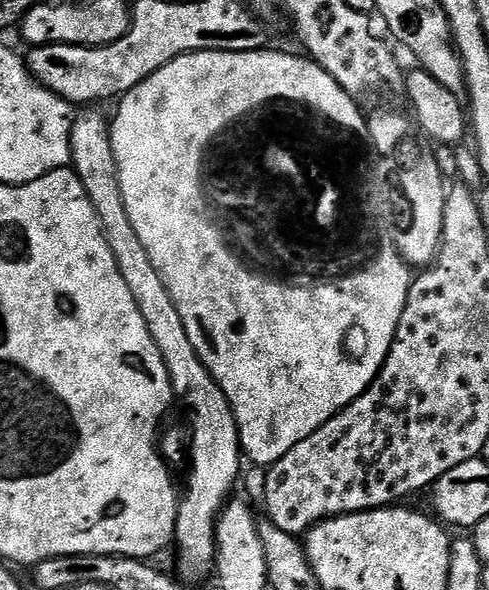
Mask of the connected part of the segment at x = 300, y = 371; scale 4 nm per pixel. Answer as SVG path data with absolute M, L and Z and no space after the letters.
M195 51L192 55L180 55L163 69L159 69L151 77L147 77L133 91L120 96L116 104L117 116L112 116L109 136L117 162L117 176L119 185L123 189L123 205L127 205L127 217L131 217L131 225L135 225L135 233L139 233L139 241L143 241L143 249L147 249L147 257L151 257L151 265L155 265L155 273L163 277L163 285L167 285L167 293L171 293L171 301L175 301L175 309L179 309L179 317L183 317L183 329L187 329L187 337L191 337L191 345L195 345L195 353L203 361L203 365L213 375L213 380L220 385L227 401L233 410L237 422L237 432L241 438L241 450L244 458L253 463L272 465L282 459L287 452L299 441L311 437L331 417L335 417L351 401L359 398L366 389L373 384L381 366L385 363L387 353L393 344L399 321L403 317L403 309L407 305L409 284L411 282L410 264L401 258L396 250L381 251L379 261L372 265L368 272L358 276L358 280L341 287L320 286L310 291L293 291L286 287L279 287L276 283L268 283L264 275L256 271L246 273L241 267L235 267L233 259L225 255L225 247L221 247L217 235L213 235L213 227L209 227L205 210L201 204L201 197L197 191L197 158L201 156L201 147L205 147L205 139L221 127L221 123L229 123L233 115L241 115L245 107L253 107L253 103L261 103L261 99L273 99L276 95L293 95L293 99L309 99L309 103L317 103L321 111L329 111L333 119L341 123L349 123L349 127L357 127L361 131L361 122L366 119L360 111L358 100L345 92L335 81L335 77L328 75L325 70L304 54L284 55L281 51Z

